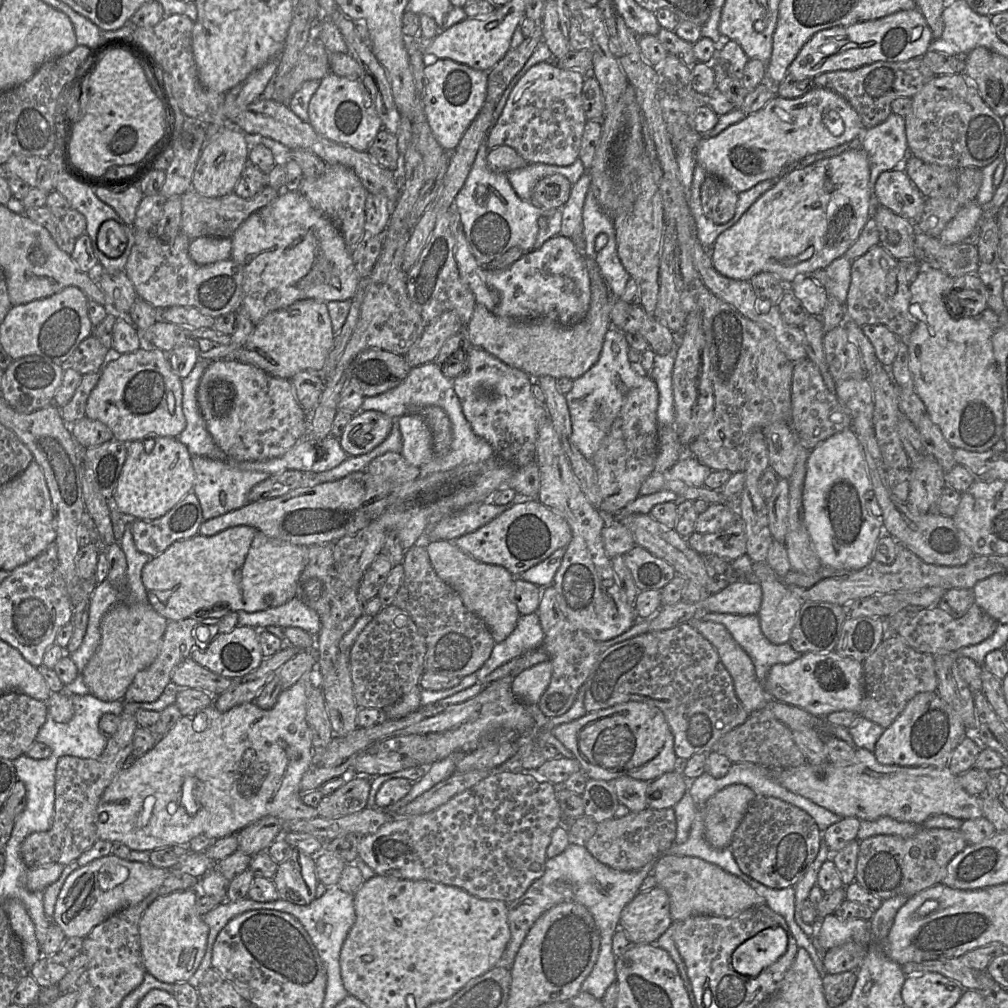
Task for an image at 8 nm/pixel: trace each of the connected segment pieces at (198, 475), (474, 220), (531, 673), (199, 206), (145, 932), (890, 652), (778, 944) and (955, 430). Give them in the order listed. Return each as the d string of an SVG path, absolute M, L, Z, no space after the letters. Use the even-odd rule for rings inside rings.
M192 457L195 472L194 493L201 505L204 521L225 515L240 509L248 503L248 494L251 489L270 477L270 474L259 471L242 471L229 464L207 457Z
M483 141L478 149L465 183L454 201L455 210L457 211L468 246L477 264L481 267L489 266L492 261L512 247L518 247L524 253L540 248L548 239L560 234L562 218L560 209L544 210L520 199L510 185L506 174L493 172L489 169L487 165L487 154L489 150L485 141ZM541 216L548 219L547 229L539 229L538 219Z
M543 661L516 676L511 692L514 698L528 707L536 707L542 694L550 684L552 663Z
M267 185L251 198L241 198L234 192L222 197L204 197L190 189L181 196L181 232L189 239L200 237L231 238L241 224L253 213L275 200L281 192Z
M196 889L174 892L157 898L139 922L140 945L146 972L161 982L187 982L197 971L207 949L209 927L196 911Z
M897 634L887 635L862 665L863 697L857 714L884 729L894 722L915 695L938 688L935 656L914 650Z
M764 929L734 950L731 965L740 974L757 976L786 952L787 945L788 938L784 929Z
M924 266L909 284L909 288L909 312L915 326L906 344L915 392L924 403L931 420L940 428L952 448L974 452L987 451L1002 438L1004 432L1003 389L993 352L993 331L978 317L954 314L949 293L957 287L954 278L947 273Z

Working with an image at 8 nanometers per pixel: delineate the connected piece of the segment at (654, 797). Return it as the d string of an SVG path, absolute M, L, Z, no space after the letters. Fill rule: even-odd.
M678 760L678 766L674 771L667 772L648 784L647 808L656 810L674 808L689 791L690 781L683 774L686 761Z

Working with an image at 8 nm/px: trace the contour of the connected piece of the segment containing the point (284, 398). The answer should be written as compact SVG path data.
M211 361L201 376L196 397L214 442L235 461L280 457L307 435L309 417L301 407L291 381L274 377L252 364Z

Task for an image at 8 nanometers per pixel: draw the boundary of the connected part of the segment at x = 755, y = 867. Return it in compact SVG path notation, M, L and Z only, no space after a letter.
M756 797L735 830L730 849L740 870L773 889L795 886L820 849L820 831L804 810L774 797Z

